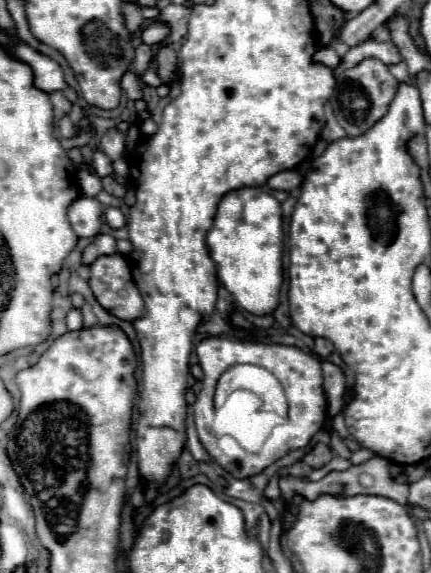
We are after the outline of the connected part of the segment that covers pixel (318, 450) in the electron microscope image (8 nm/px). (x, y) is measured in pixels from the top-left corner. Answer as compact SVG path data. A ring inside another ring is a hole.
M317 443L317 445L303 457L303 461L305 461L309 467L319 469L319 467L323 467L323 465L329 463L329 457L331 457L331 449L329 449L325 443Z

